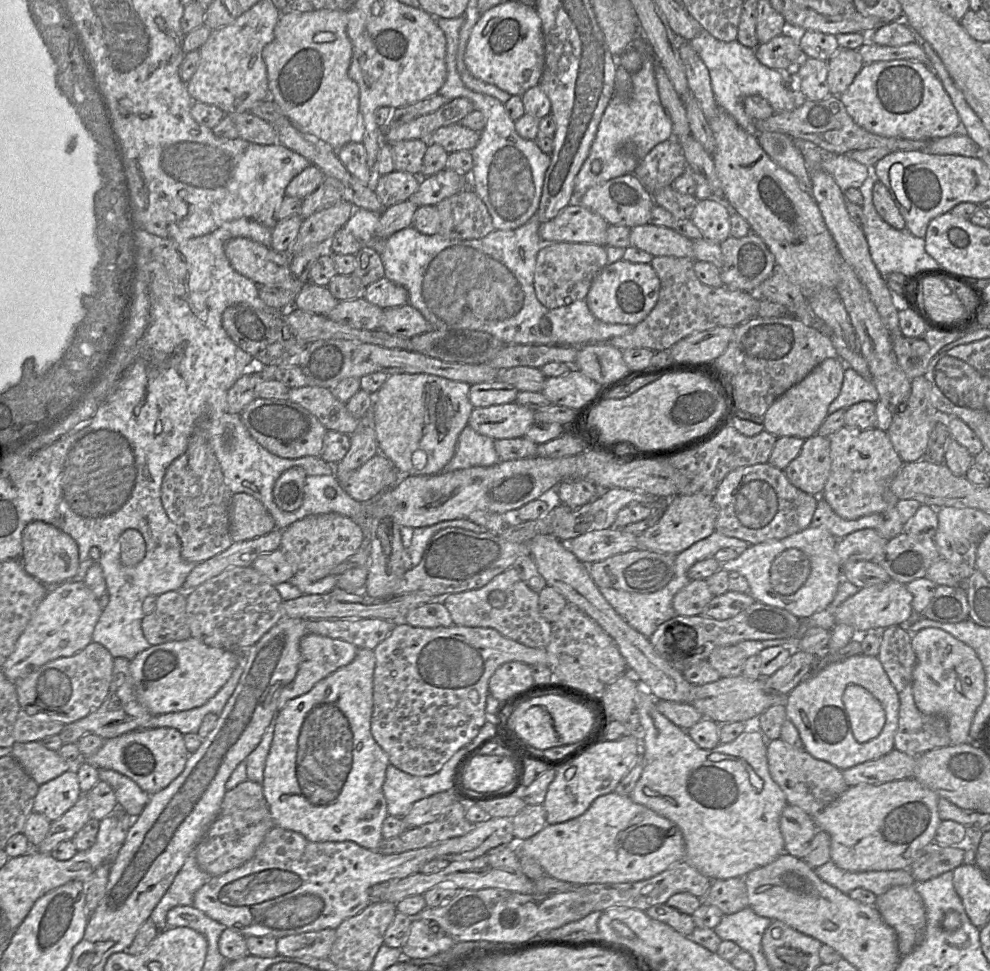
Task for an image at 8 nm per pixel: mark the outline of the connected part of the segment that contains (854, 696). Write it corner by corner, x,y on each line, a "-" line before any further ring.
849,684
844,690
842,700
857,741
867,742
881,733
886,722
886,712
880,701
867,689

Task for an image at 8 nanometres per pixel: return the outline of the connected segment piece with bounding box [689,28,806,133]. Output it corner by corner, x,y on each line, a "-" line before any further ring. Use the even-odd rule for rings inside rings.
702,28
698,35
689,41
689,44
709,71
712,90
718,106
730,114
737,124
748,132
757,131
754,130
754,121
744,110
743,102
746,97
757,95
766,99
774,113
792,111
806,101
797,89
795,72
786,73
787,71
777,71
764,66
756,58
755,49
743,46
738,40
720,41

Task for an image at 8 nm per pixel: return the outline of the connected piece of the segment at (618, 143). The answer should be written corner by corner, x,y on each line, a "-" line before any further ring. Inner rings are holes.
642,34
629,49
637,49
643,56
643,64
639,71
633,73
633,90
629,99
616,98
615,93
609,101
597,128
588,157
582,164
574,180
574,201
591,187
601,185
609,180
632,174
640,161
659,143
675,139
672,122
664,110
654,75
655,58
652,50
-
594,161
600,161
602,169
594,173
591,169

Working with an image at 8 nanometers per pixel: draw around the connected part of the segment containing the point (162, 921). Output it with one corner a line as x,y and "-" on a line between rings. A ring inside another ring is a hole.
193,853
188,856
149,917
155,924
158,933
167,928
168,911
176,906
193,906
195,893
211,878
211,875
200,869

